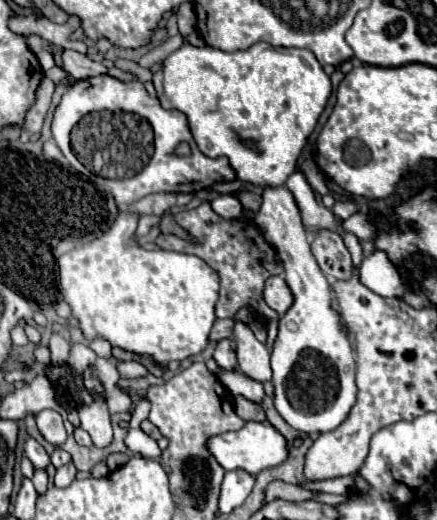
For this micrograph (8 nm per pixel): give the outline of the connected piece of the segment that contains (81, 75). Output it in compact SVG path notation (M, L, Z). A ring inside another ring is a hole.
M62 49L62 69L68 75L72 75L76 81L94 77L94 75L102 75L108 71L102 63L96 63L96 61L88 59L86 55L72 51L72 49Z

